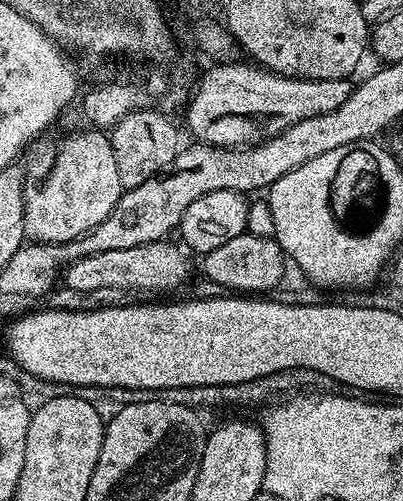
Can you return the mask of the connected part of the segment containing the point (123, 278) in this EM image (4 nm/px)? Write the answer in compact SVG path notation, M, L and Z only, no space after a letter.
M164 239L141 247L125 247L125 251L101 251L97 255L78 257L66 266L67 285L75 293L99 293L102 289L136 289L139 293L167 293L170 289L185 284L187 276L191 273L191 265L186 257L188 254L178 244L170 245L169 242L170 240Z

